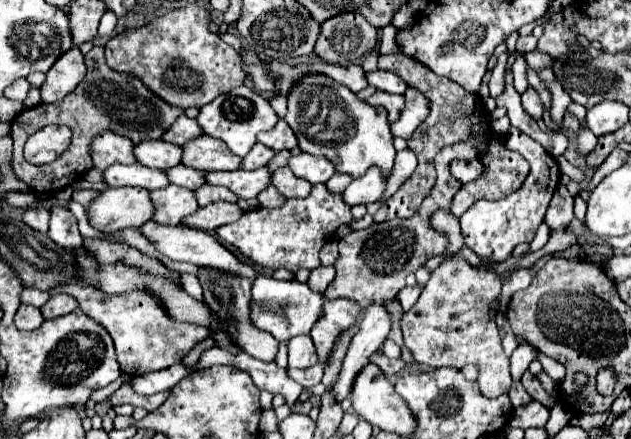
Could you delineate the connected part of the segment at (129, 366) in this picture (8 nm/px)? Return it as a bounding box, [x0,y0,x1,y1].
[49,283,209,375]

